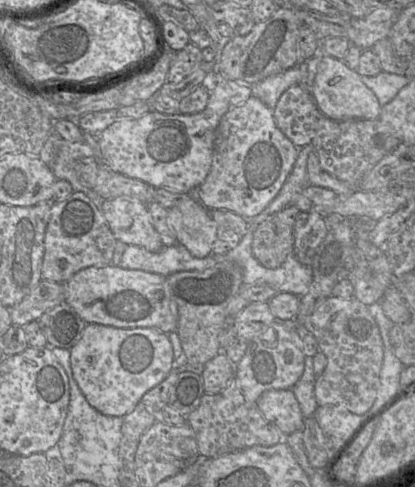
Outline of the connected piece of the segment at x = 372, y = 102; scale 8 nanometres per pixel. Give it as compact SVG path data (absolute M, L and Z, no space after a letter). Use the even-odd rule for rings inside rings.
M319 54L311 96L319 111L334 121L379 119L382 108L374 92L363 83L362 76L356 70L326 54Z

